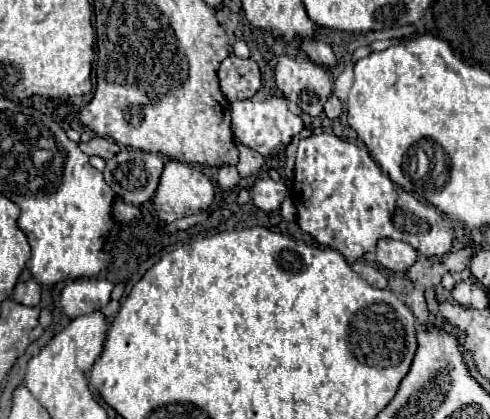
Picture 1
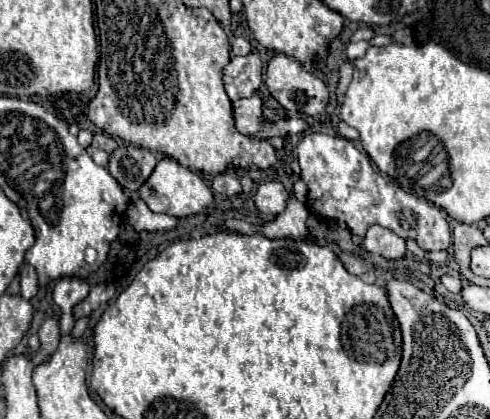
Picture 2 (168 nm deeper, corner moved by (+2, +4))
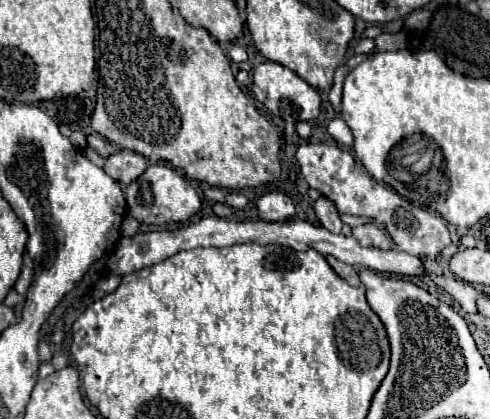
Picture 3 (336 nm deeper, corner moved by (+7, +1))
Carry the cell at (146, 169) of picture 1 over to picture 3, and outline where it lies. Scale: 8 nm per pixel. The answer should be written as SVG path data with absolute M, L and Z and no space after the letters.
M119 150L119 152L115 152L113 156L107 158L103 168L121 186L127 186L145 172L147 160L141 154L135 154L131 150Z

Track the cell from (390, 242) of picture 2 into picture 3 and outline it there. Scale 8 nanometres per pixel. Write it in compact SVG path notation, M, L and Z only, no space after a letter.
M361 224L353 228L353 236L359 240L361 246L375 246L375 248L391 248L391 240L383 228L377 228L375 224Z

